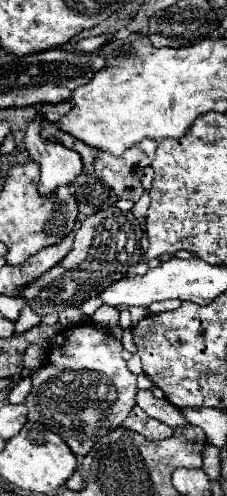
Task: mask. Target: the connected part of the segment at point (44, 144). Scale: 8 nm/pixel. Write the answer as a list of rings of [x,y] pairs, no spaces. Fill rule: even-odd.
[[[36,115],[24,135],[30,159],[40,163],[40,195],[50,195],[60,185],[70,185],[82,171],[80,155],[62,143],[42,139],[42,115]]]

